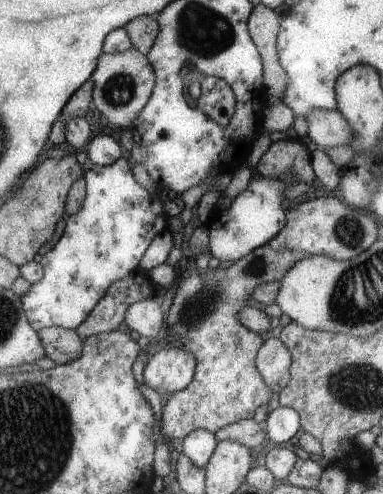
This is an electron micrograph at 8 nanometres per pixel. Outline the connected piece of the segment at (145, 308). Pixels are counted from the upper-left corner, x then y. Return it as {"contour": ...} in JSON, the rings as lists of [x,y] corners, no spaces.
{"contour":[[[152,298],[132,303],[126,309],[124,316],[127,331],[136,330],[138,334],[149,339],[155,337],[164,322],[164,312],[160,306],[161,303]]]}

